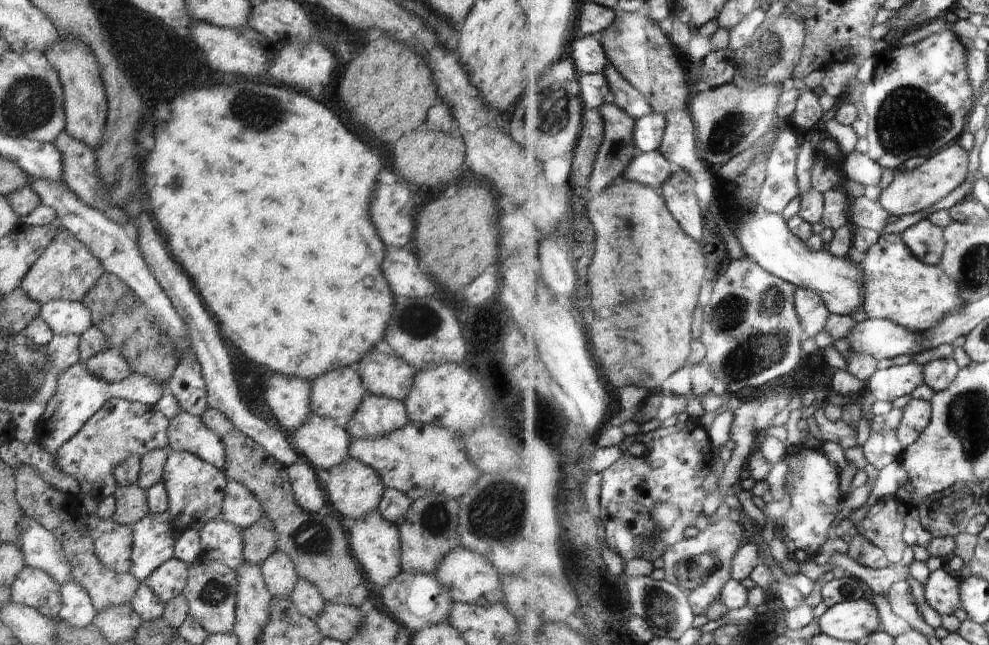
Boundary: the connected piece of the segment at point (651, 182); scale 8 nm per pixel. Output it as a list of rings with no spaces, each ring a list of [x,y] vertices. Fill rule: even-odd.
[[[660,150],[643,152],[642,156],[636,158],[636,162],[632,162],[624,177],[660,189],[666,180],[671,179],[672,166],[674,164],[670,164]]]

